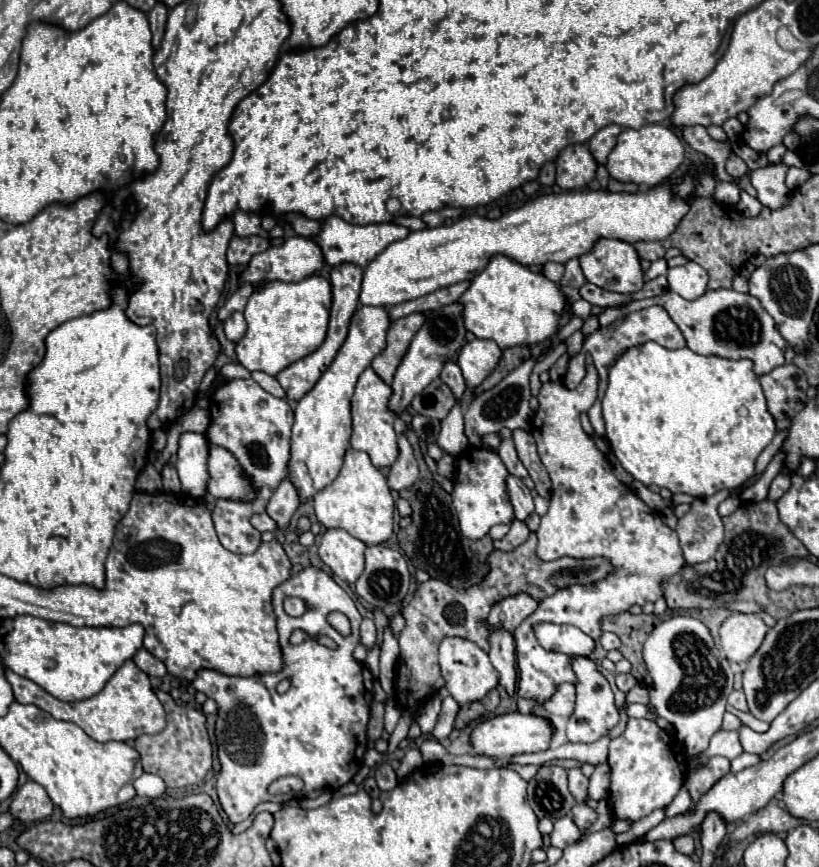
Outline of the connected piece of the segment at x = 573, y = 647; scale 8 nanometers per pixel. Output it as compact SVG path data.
M547 622L535 624L535 636L545 650L563 652L569 656L575 654L591 656L591 652L595 650L595 640L569 624L547 624Z

